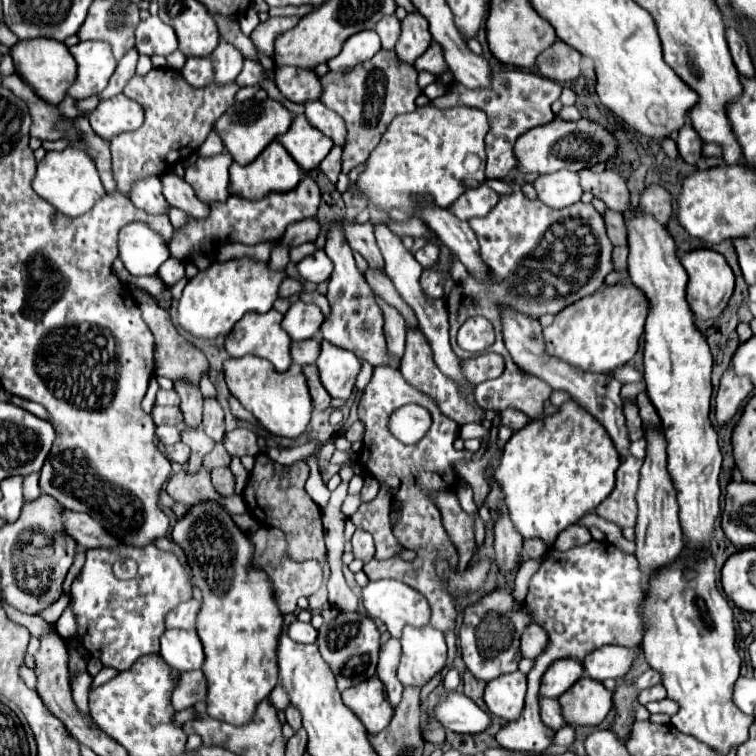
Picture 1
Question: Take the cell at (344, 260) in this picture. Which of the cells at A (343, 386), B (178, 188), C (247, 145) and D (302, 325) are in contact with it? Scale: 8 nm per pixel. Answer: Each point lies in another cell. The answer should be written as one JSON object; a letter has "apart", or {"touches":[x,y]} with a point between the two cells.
{"A":{"touches":[341,347]},"B":"apart","C":"apart","D":{"touches":[320,327]}}

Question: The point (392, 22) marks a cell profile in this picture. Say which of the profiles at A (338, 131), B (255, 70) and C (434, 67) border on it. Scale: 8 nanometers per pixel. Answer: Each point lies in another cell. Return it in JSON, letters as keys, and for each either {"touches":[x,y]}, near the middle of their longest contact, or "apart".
{"A":"apart","B":"apart","C":"apart"}

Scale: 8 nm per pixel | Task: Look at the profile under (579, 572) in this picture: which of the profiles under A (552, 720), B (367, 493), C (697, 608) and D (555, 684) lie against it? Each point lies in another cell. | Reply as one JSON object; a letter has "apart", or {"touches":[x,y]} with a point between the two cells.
{"A":{"touches":[541,718]},"B":"apart","C":{"touches":[642,618]},"D":{"touches":[551,664]}}

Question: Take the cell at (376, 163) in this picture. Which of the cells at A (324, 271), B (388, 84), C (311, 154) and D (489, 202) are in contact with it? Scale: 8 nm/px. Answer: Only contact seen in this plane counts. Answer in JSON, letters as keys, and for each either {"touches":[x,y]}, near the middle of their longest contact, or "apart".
{"A":"apart","B":{"touches":[386,130]},"C":"apart","D":{"touches":[464,192]}}

